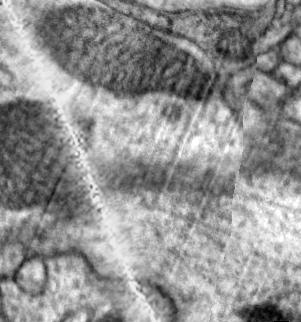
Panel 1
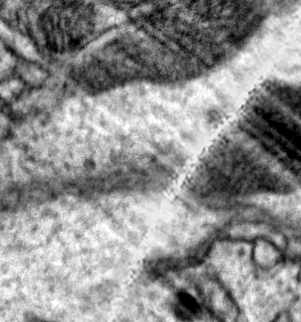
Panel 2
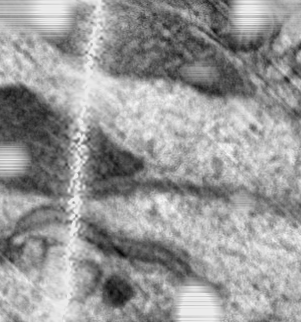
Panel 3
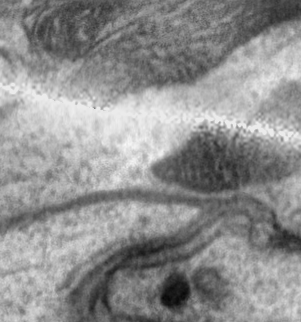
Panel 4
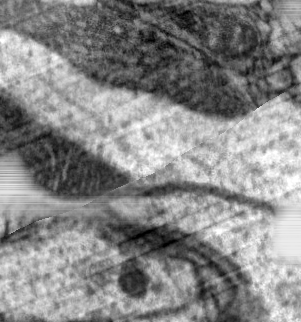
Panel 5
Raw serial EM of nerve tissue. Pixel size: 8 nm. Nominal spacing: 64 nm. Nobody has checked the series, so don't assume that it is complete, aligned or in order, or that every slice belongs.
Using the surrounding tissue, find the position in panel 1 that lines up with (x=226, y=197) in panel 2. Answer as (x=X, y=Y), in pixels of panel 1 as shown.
(x=73, y=213)

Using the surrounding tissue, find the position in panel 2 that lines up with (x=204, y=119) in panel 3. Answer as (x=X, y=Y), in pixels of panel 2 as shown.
(x=101, y=120)

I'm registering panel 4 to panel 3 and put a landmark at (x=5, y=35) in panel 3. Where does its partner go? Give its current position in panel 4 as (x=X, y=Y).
(x=300, y=29)

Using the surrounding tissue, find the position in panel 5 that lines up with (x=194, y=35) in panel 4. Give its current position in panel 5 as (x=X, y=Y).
(x=100, y=42)

